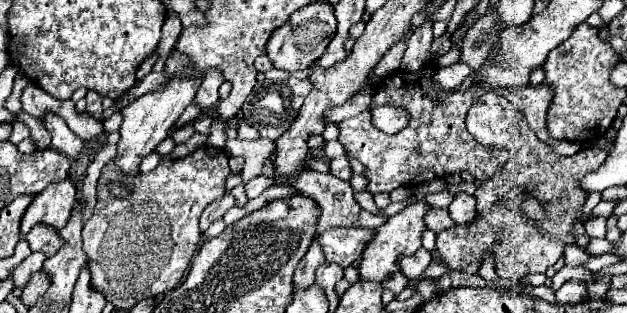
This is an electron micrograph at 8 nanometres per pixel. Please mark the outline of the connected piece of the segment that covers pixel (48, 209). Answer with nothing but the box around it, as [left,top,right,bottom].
[20,178,76,236]

